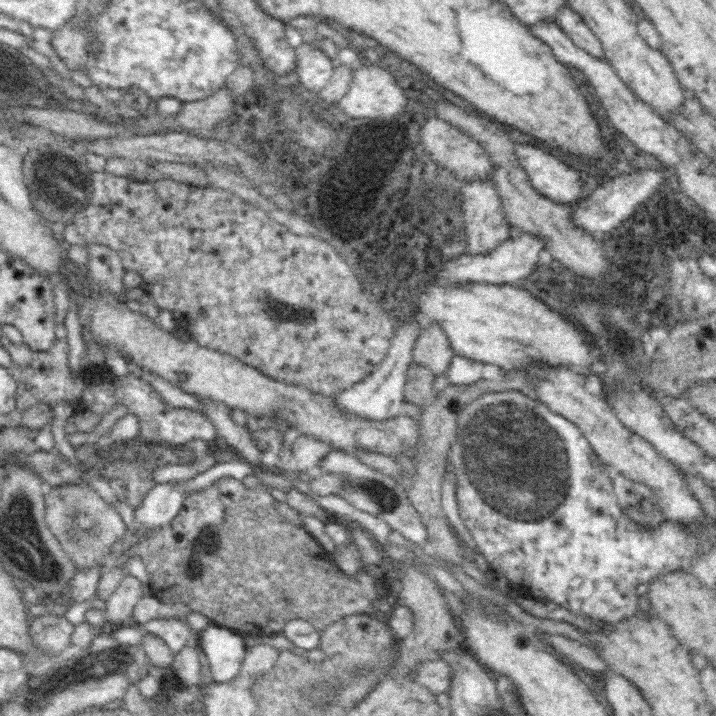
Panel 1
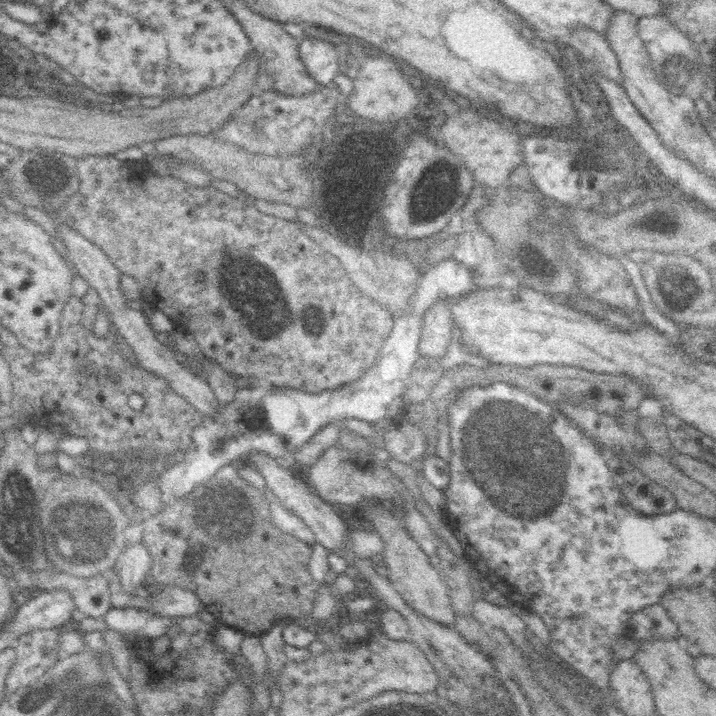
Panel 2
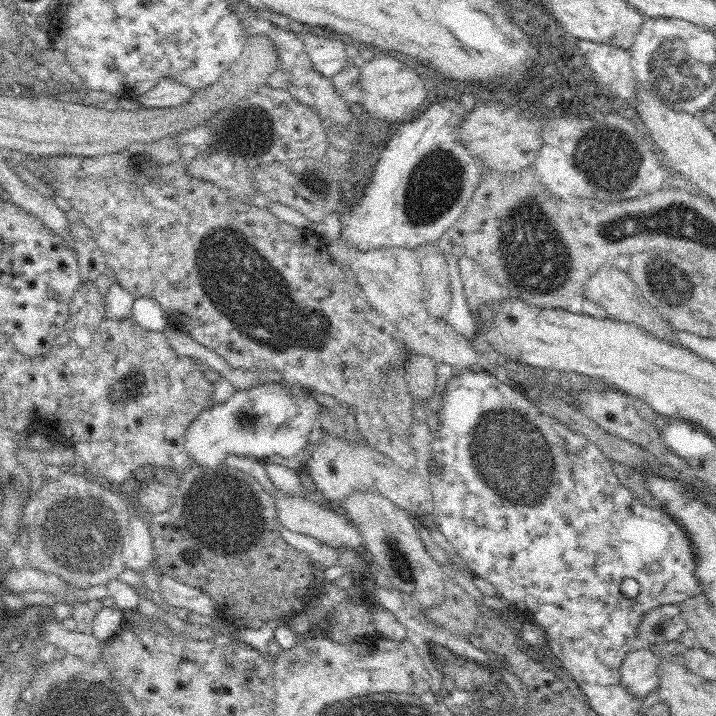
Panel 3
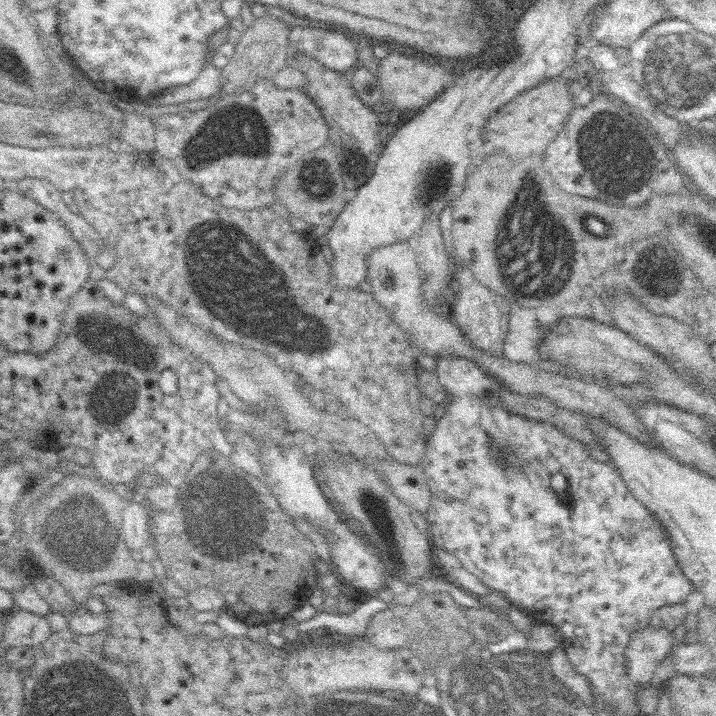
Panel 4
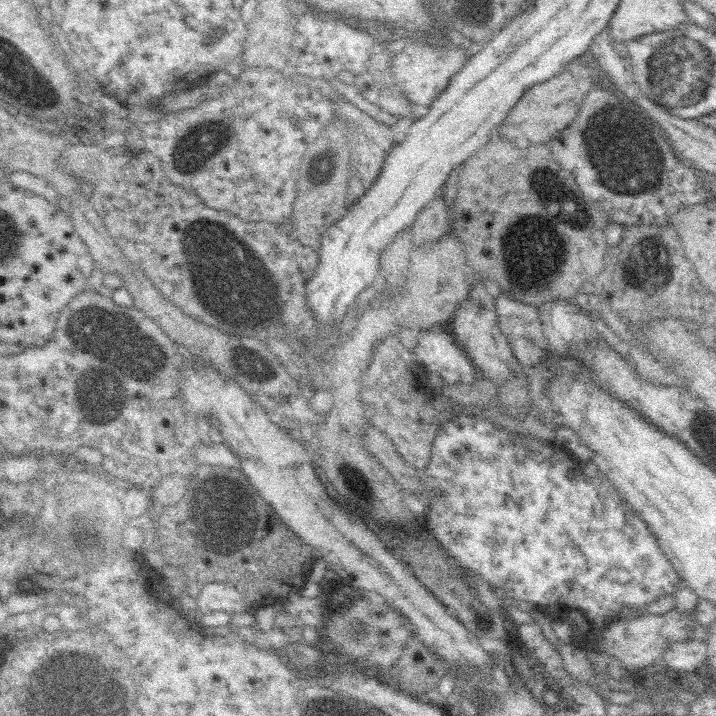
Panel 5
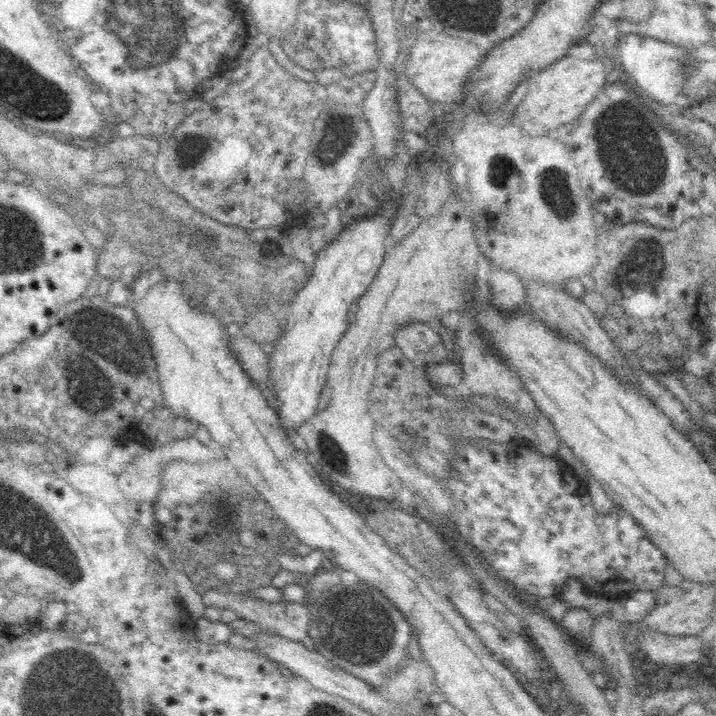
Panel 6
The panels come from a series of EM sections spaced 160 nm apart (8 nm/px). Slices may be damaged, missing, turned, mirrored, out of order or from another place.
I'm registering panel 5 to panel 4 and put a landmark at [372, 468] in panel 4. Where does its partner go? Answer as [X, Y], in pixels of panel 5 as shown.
[372, 468]

